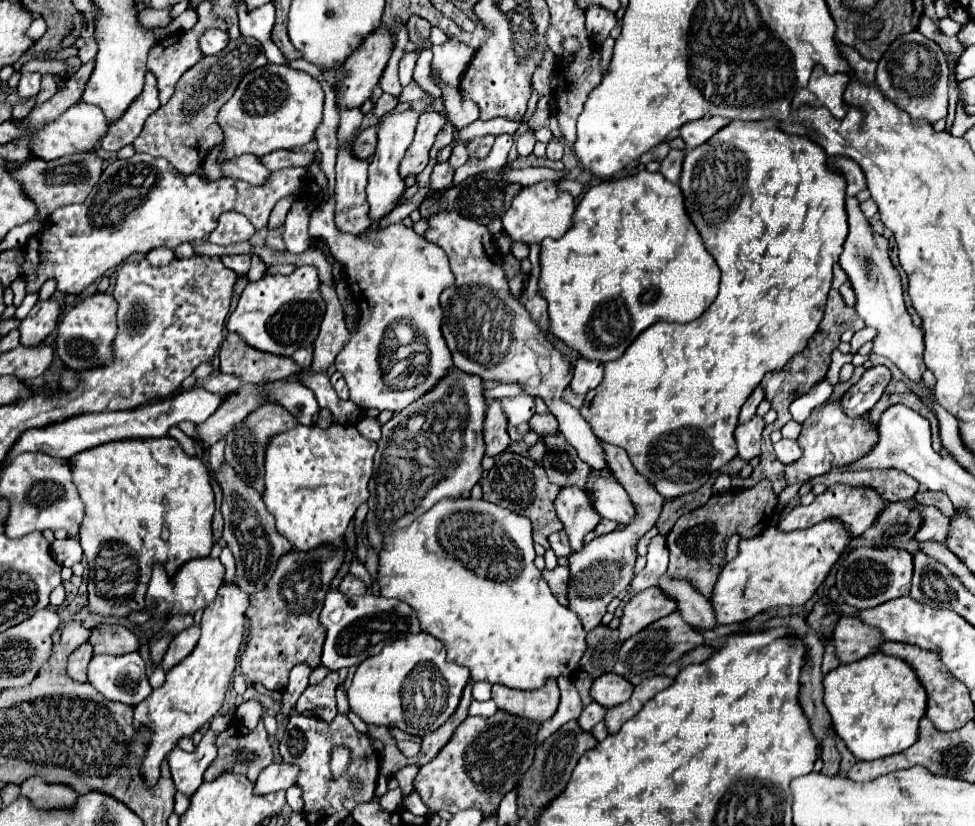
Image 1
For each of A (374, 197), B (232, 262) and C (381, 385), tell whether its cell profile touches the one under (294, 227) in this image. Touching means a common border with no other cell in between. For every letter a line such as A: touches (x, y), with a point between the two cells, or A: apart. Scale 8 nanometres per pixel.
A: apart
B: apart
C: touches (308, 223)

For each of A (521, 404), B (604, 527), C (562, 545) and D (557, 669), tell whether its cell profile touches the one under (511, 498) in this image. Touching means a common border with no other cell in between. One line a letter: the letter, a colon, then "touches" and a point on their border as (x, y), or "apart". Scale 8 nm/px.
A: apart
B: apart
C: touches (550, 535)
D: touches (515, 513)

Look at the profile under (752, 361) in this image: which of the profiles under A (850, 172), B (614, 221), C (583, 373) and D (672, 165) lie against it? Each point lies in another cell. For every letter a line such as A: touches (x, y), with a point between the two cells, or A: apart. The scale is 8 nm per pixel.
A: touches (844, 177)
B: touches (718, 285)
C: touches (600, 381)
D: touches (681, 168)

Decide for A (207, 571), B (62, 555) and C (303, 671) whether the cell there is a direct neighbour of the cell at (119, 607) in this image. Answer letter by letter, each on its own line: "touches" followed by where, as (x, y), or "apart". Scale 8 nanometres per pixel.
A: touches (167, 573)
B: touches (80, 546)
C: apart

